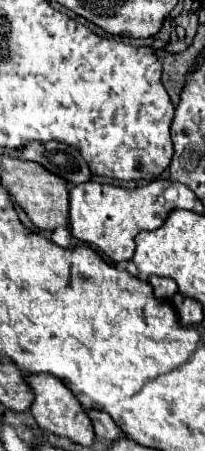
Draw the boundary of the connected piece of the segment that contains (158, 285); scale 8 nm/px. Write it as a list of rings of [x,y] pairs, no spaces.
[[[152,275],[148,281],[150,281],[150,285],[154,287],[154,295],[160,297],[160,299],[164,299],[164,297],[170,299],[170,297],[178,291],[176,281],[170,279],[170,277],[158,277],[158,275]]]

